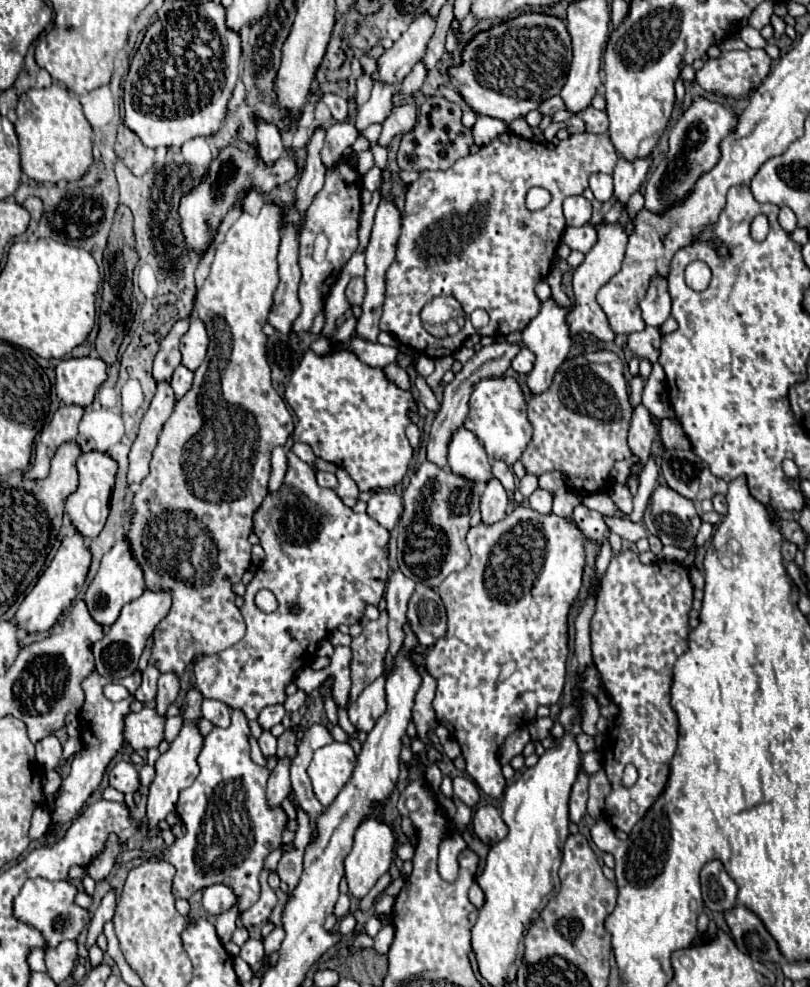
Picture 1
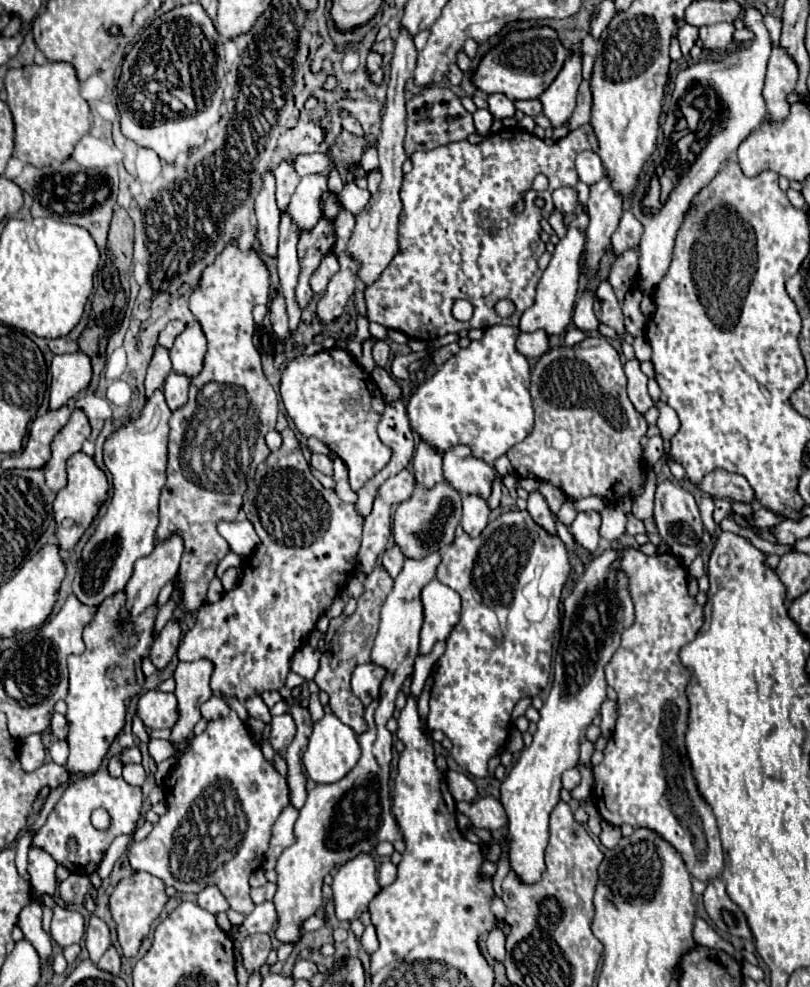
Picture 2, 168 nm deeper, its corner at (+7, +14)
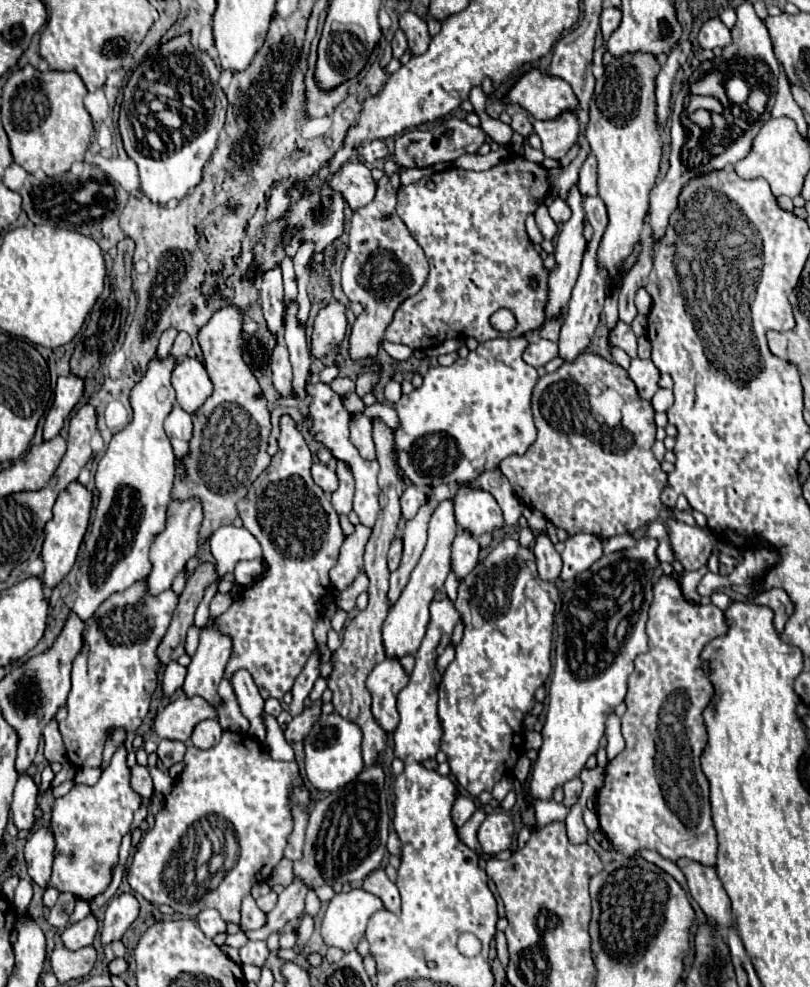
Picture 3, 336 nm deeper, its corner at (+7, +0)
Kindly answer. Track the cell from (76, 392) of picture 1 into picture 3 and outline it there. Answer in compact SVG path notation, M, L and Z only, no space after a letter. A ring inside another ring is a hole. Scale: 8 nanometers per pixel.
M69 374L69 376L61 376L57 380L57 388L55 388L55 402L47 414L45 426L43 426L43 438L49 440L53 436L59 434L59 430L63 428L65 418L69 416L69 412L73 410L73 406L79 402L81 394L83 394L83 380Z

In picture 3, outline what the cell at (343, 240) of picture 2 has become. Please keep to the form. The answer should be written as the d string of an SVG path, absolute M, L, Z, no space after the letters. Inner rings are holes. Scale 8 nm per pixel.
M359 160L347 162L339 172L335 172L327 180L327 186L339 192L353 212L367 206L375 198L377 190L375 180L371 178L371 170Z

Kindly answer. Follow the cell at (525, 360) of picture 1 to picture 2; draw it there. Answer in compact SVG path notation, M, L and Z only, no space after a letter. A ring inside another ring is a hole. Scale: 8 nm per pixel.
M543 330L535 332L523 332L517 338L517 350L525 354L527 358L539 358L549 350L549 336Z

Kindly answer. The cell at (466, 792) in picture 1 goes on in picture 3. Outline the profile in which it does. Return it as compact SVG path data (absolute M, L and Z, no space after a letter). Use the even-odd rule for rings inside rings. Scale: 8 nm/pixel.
M459 796L453 804L453 822L455 822L455 826L463 826L471 818L473 812L475 812L473 800L469 796Z

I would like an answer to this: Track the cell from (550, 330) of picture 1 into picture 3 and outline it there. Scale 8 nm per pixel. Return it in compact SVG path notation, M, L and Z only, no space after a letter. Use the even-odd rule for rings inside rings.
M573 186L571 192L569 192L569 198L567 198L567 204L571 206L573 216L563 224L563 228L557 236L557 246L555 246L555 262L557 264L549 272L549 290L547 290L547 304L545 304L545 318L547 320L555 320L555 318L563 316L565 306L571 300L571 288L573 288L573 284L577 280L577 274L579 274L579 268L581 268L581 258L583 258L583 252L585 252L585 236L583 236L585 214L583 214L581 198L583 196L579 194L579 188Z

